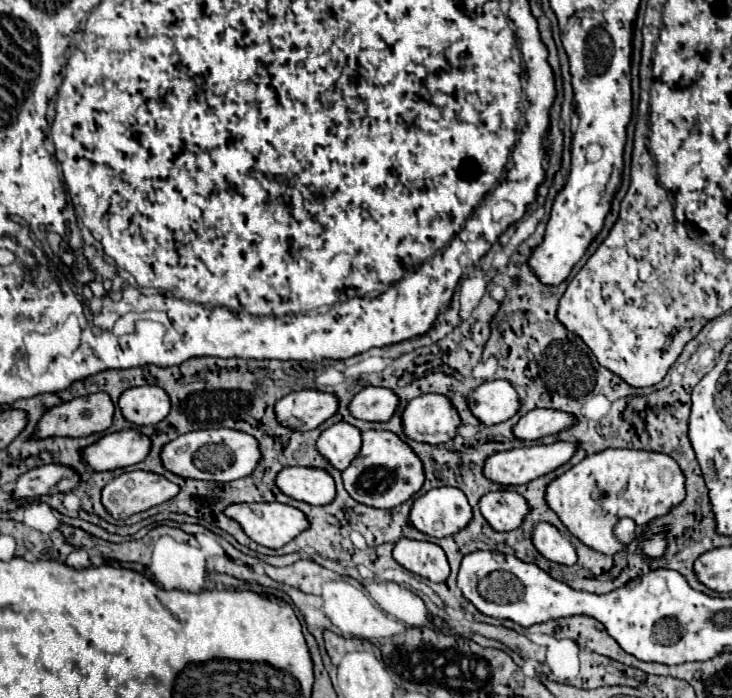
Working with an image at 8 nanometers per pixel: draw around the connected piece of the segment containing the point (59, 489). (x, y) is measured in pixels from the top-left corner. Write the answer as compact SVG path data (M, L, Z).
M44 465L26 471L16 479L12 501L24 499L24 497L40 497L40 495L52 495L52 493L66 493L72 491L78 485L76 471L60 465Z

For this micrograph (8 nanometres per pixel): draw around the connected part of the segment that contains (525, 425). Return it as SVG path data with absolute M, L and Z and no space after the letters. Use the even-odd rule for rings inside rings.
M534 409L518 419L518 423L512 427L512 433L520 441L536 441L540 437L560 433L570 425L574 425L574 417L568 413L554 409Z

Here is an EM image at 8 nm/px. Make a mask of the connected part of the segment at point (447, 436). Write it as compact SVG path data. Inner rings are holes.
M428 393L412 399L402 413L402 427L408 439L428 445L446 443L456 437L460 417L444 395Z

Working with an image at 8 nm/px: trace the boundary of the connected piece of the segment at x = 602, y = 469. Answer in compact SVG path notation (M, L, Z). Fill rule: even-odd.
M606 449L600 453L588 455L578 465L562 473L560 477L554 477L546 487L546 503L558 515L562 525L574 537L578 537L586 547L606 555L612 555L622 549L622 543L614 535L614 525L622 517L630 517L638 527L642 527L642 525L648 525L652 519L668 513L682 499L684 499L684 475L678 463L664 453L632 451L632 449Z

